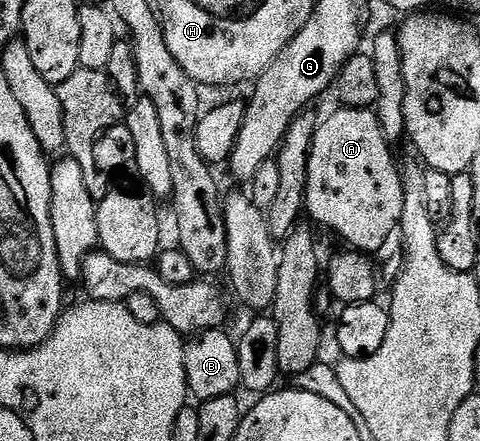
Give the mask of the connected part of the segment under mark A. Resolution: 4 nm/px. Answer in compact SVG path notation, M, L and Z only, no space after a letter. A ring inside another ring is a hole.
M341 107L334 115L322 118L311 145L307 165L305 211L317 223L346 239L350 248L362 253L374 253L398 230L403 213L403 185L399 163L393 160L394 148L383 137L376 114L359 107Z

